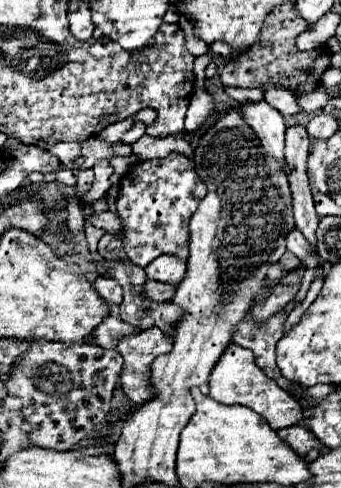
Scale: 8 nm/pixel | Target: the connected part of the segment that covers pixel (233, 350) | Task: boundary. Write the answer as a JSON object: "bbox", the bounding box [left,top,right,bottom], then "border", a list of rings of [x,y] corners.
{"bbox":[211,343,303,431],"border":[[[231,343],[227,347],[227,351],[221,355],[221,359],[217,361],[213,373],[211,373],[211,397],[219,403],[225,405],[245,405],[253,411],[257,411],[269,425],[271,429],[279,431],[285,427],[293,427],[293,425],[303,425],[303,407],[299,405],[299,401],[289,395],[289,391],[281,389],[271,377],[267,377],[255,363],[251,351]]]}

